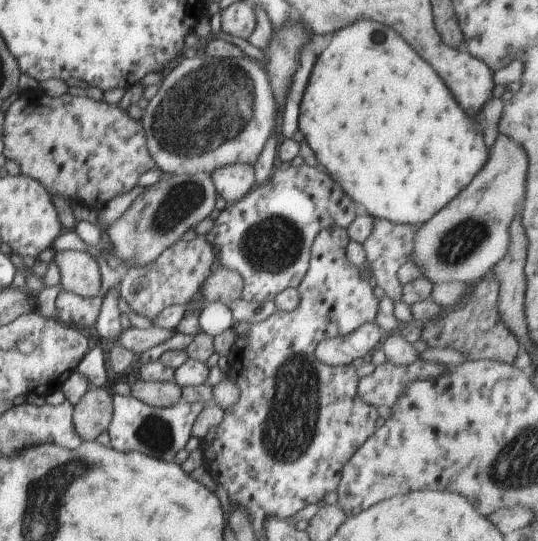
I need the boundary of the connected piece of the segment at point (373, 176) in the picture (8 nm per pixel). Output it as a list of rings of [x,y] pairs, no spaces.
[[[357,21],[333,34],[328,47],[316,57],[312,67],[310,78],[300,101],[298,124],[298,129],[301,130],[304,139],[314,151],[319,166],[327,171],[331,179],[335,180],[335,183],[338,183],[355,203],[361,203],[370,216],[375,219],[386,219],[393,223],[424,224],[440,209],[443,209],[461,189],[473,181],[475,175],[487,163],[490,154],[490,152],[487,153],[485,139],[478,123],[461,111],[461,107],[455,103],[453,95],[449,93],[445,83],[439,79],[439,75],[435,75],[431,65],[425,63],[393,29],[389,29],[388,25],[381,25],[375,21]]]

